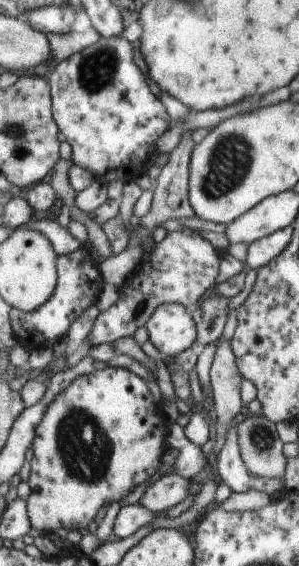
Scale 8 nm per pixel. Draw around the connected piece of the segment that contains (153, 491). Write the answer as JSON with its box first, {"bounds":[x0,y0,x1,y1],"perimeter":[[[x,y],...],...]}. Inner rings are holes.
{"bounds":[141,472,193,514],"perimeter":[[[178,472],[167,473],[146,489],[141,496],[141,503],[159,514],[183,502],[189,494],[193,495],[189,492],[189,488],[191,488],[191,482],[188,478]]]}

